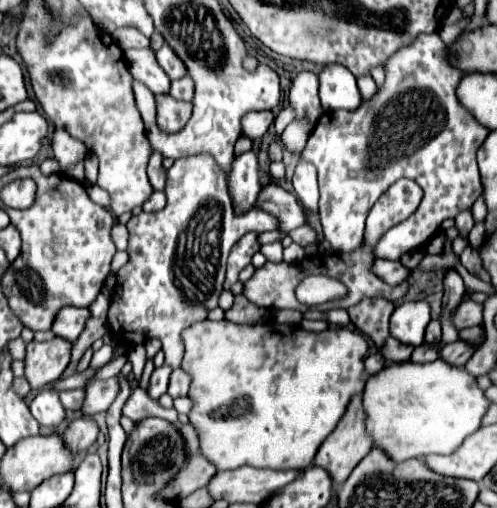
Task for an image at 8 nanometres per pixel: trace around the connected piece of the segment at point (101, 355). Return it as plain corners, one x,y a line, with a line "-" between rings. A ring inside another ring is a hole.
104,344
100,350
94,352
94,356
92,356
92,364
90,364
90,366
102,366
104,362
108,362
108,360
112,358
112,352
114,352
114,348
112,348
110,344

